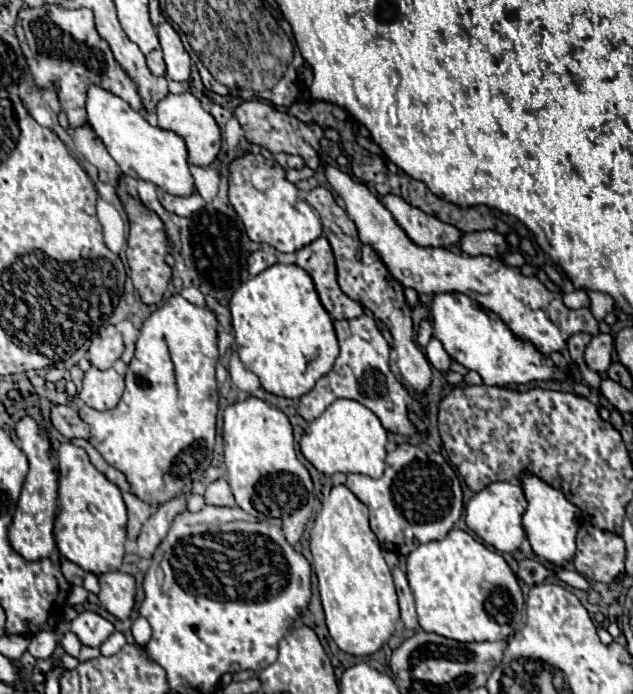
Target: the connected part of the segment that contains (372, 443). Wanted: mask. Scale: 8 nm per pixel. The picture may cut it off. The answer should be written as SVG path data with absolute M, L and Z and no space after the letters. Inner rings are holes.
M356 400L332 402L318 420L312 420L300 440L300 452L322 474L358 472L366 476L382 476L386 458L386 430L378 416Z

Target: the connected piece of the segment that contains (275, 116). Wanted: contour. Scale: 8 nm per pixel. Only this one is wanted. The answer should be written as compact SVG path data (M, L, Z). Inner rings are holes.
M262 100L242 102L242 106L238 106L234 110L234 114L236 114L248 142L258 144L258 146L266 146L272 154L276 154L276 152L298 154L304 158L308 168L318 170L318 166L320 166L320 140L322 140L324 132L316 122L302 122L298 118L292 118Z

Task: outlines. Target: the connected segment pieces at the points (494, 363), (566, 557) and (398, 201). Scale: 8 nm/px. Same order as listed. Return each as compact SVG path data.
M450 292L438 294L430 302L430 318L434 324L434 336L444 344L448 356L460 362L464 368L474 370L482 376L486 386L508 386L508 384L530 384L548 380L572 380L576 364L568 368L556 366L546 354L542 354L532 342L518 338L500 320L500 316L476 304L466 294Z
M528 476L522 488L528 500L528 508L522 516L522 526L526 530L526 536L530 540L534 554L542 560L552 562L554 566L566 566L568 562L572 562L574 552L576 552L574 540L581 526L580 510L574 504L570 504L562 492L550 488L546 482L538 480L536 476Z
M386 194L382 196L382 204L392 212L398 226L418 246L452 246L452 244L458 244L460 240L458 228L410 206L400 196Z

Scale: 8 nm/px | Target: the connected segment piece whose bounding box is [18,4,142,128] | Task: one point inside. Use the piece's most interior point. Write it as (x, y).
(66, 53)

